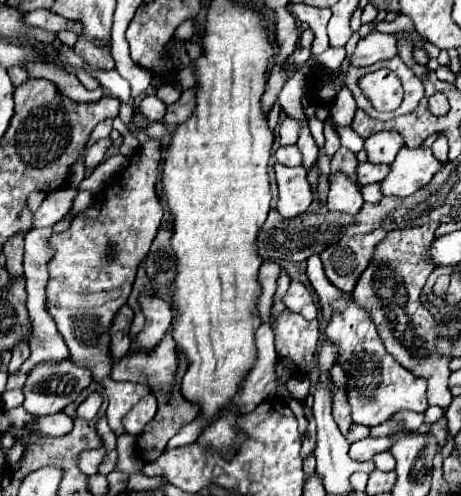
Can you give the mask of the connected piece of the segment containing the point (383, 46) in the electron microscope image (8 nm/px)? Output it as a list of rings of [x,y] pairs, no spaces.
[[[370,31],[362,37],[350,55],[350,65],[354,67],[368,67],[376,61],[390,59],[396,55],[396,35],[386,35],[378,31]]]

